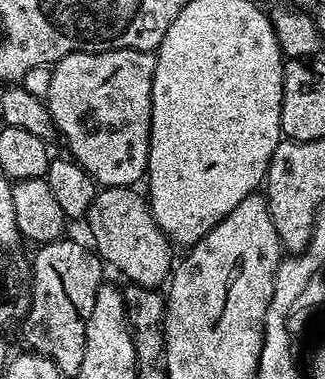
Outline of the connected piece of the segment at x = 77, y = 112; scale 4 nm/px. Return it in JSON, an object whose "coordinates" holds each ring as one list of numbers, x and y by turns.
{"coordinates":[[112,49,106,53,72,53,63,60,52,66,51,83,49,84,49,96,47,98,47,108,53,120,56,132,65,136,65,141,69,144,72,160,82,165,98,186,136,186,136,181,146,176,149,168,149,136,151,135,151,87,153,86,153,72,157,66,156,56,152,52,144,53,138,49]]}

